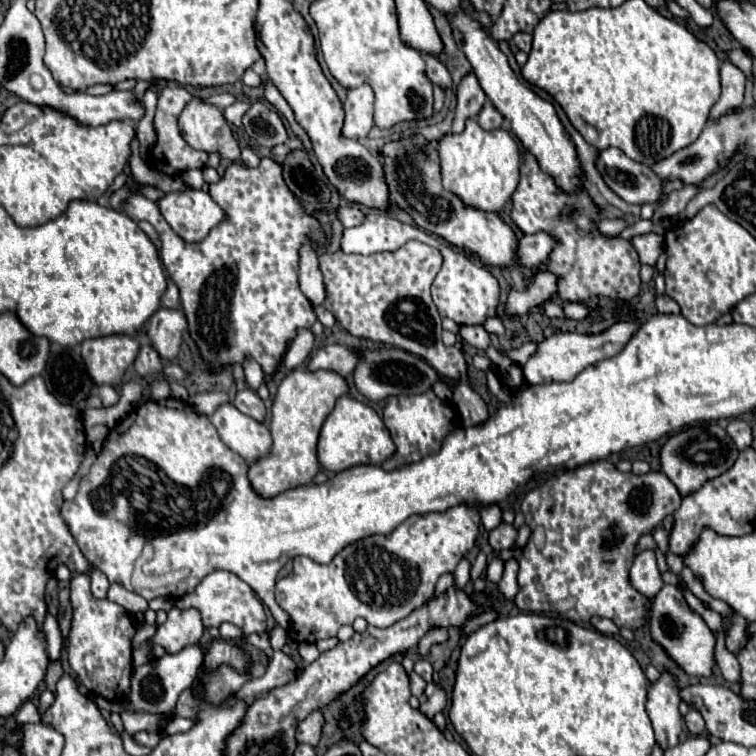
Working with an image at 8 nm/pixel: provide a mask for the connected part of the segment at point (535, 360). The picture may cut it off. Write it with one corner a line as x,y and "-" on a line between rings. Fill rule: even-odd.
616,323
606,335
574,335
574,333
558,333
552,335
550,339
544,339
538,343
538,349
530,359
522,365
524,381
528,385
538,385
538,383
554,383
554,381
572,381
584,367
590,363
596,363
598,359
606,359
606,355
614,355
630,335
638,329
636,323

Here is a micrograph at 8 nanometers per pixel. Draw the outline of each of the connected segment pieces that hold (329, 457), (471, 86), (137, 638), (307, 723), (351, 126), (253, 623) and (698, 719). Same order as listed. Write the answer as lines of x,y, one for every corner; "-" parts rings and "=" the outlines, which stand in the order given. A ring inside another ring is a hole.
348,395
338,397
334,411
326,417
320,439
318,439
318,461
324,469
338,473
346,467
354,467
358,463
382,463
394,453
394,443
390,439
390,433
386,431
384,421
378,417
378,413
=
470,73
468,77
462,79
462,83
458,87
458,103
456,103
452,133
462,133
466,119
474,119
480,113
484,101
486,101
486,95
484,95
482,87
478,85
474,73
=
147,624
140,626
137,629
136,634
132,639
133,649
136,649
143,642
152,638
155,635
156,631
157,631
157,626
147,625
=
312,711
296,729
296,741
298,743
306,743
316,747
320,741
320,733
322,733
322,713
320,711
=
370,85
348,89
348,97
344,101
344,127
342,135
350,139
364,139
368,137
370,129
374,127
374,91
=
214,571
202,579
194,593
178,599
174,603
178,609
198,609
204,627
220,627
220,623
230,621
238,625
244,633
260,633
267,630
266,615
262,603
252,588
230,571
=
690,709
688,715
684,717
684,721
686,721
686,727
688,727
688,731
692,735
702,735
702,731
704,731
704,719
702,719
702,715
698,715
698,711

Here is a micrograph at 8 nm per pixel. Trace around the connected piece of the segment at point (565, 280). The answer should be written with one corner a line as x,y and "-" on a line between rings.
524,151
524,165
520,167
520,183
512,197
512,221
522,233
550,233
558,237
560,245
548,257
548,269
562,275
560,301
584,301
592,295
610,299
632,299
640,289
638,253
630,241
620,237
606,239
596,229
596,205
586,191
560,191
554,179
544,173
538,161

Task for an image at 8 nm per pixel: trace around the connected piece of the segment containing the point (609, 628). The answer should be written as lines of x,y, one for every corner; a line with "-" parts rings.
592,617
590,619
590,625
594,629
598,629
600,633
606,633
606,635
618,635
618,627
610,621
610,619
598,619
598,617

